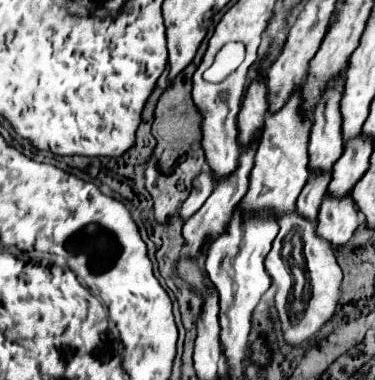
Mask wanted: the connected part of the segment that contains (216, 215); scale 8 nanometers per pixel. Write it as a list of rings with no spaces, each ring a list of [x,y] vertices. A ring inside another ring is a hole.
[[[258,141],[252,143],[252,147],[242,147],[242,151],[240,151],[240,167],[236,167],[236,171],[232,171],[232,175],[228,175],[228,179],[220,179],[220,183],[216,183],[216,189],[208,197],[208,203],[204,203],[204,207],[200,207],[200,211],[196,211],[196,215],[192,215],[186,221],[182,233],[184,233],[186,243],[192,247],[192,251],[190,251],[192,257],[196,257],[198,251],[202,249],[204,237],[210,235],[212,241],[214,241],[226,229],[234,207],[244,197],[244,191],[248,191],[248,173],[252,171],[252,163],[254,163],[254,157],[256,157],[256,147],[258,147]]]

